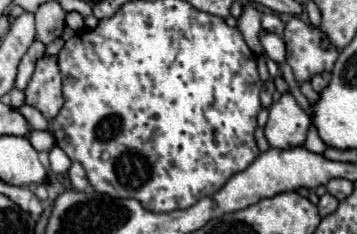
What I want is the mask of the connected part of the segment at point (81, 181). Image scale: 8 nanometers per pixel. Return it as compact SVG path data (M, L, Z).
M72 163L72 167L68 169L68 177L70 177L74 189L84 191L88 187L88 177L86 177L86 171L80 163Z

